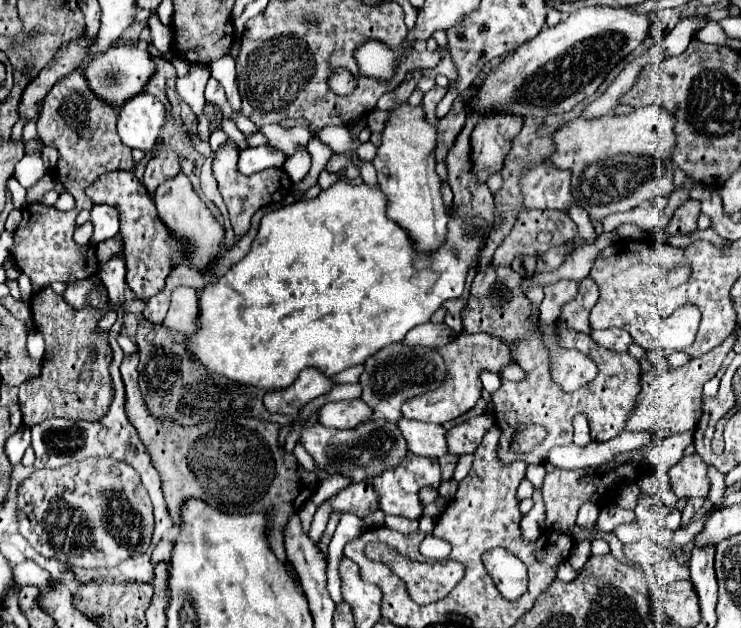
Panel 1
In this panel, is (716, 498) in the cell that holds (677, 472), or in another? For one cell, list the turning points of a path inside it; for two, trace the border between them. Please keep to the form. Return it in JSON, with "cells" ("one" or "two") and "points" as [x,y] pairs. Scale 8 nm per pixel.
{"cells":"two","points":[[707,465],[707,475],[710,481],[710,491],[708,497]]}

